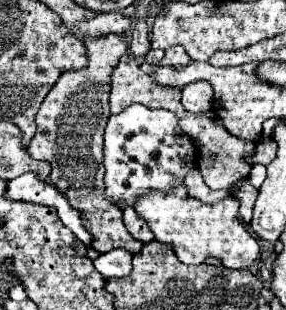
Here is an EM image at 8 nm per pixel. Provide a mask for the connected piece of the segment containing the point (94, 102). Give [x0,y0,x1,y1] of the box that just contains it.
[29,35,143,253]

